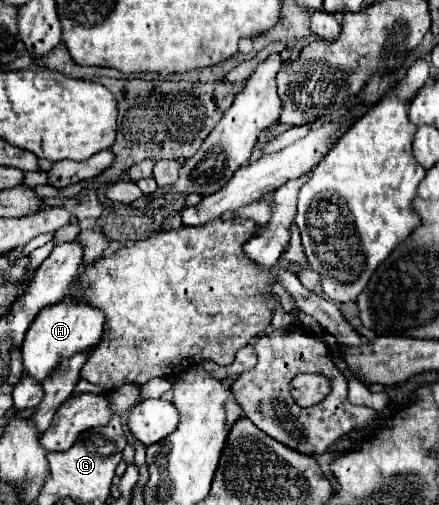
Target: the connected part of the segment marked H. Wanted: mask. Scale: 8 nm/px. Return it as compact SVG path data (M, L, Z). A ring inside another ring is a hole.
M69 296L57 302L57 306L49 306L49 310L45 310L45 314L41 314L41 318L37 318L37 322L33 322L33 326L25 334L25 342L21 346L25 374L41 384L61 366L63 360L93 350L101 342L103 320L105 316L101 314L101 310L73 302Z

